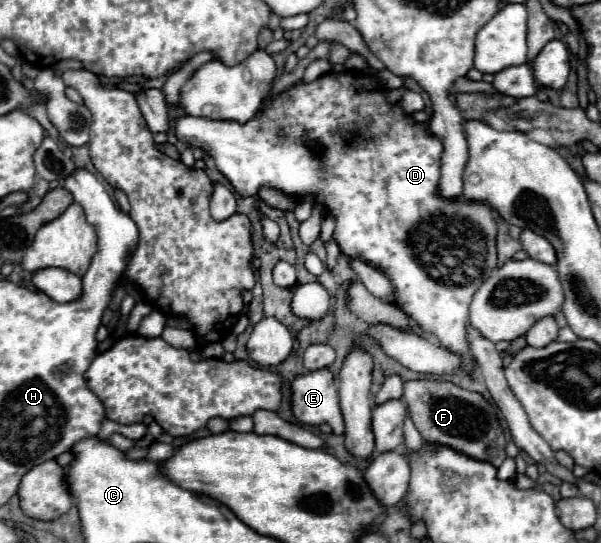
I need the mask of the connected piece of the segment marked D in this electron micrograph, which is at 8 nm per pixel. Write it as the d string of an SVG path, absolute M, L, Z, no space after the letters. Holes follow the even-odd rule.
M348 70L348 72L328 72L324 76L320 76L318 80L310 82L310 84L298 84L294 88L288 90L288 94L274 98L274 102L262 110L262 114L254 120L250 120L250 124L234 124L234 122L222 122L222 120L206 120L206 118L196 118L196 116L180 116L174 120L172 130L176 134L176 138L182 144L194 146L194 148L202 148L206 150L218 164L220 172L232 182L234 190L240 196L256 196L258 190L262 186L272 186L278 188L290 196L316 196L318 202L322 202L334 216L336 216L336 230L334 230L334 238L340 244L342 252L350 258L358 258L364 260L376 268L380 268L382 272L386 272L386 276L392 280L394 284L394 302L402 304L404 312L414 318L422 330L434 334L440 344L444 348L450 348L452 352L458 352L464 358L464 370L472 370L474 366L474 356L468 350L468 338L466 338L466 324L468 324L468 306L472 302L474 292L482 286L482 282L492 274L492 270L496 268L496 220L494 220L494 212L490 208L486 208L484 204L470 204L466 200L442 200L436 194L436 184L438 184L438 176L440 176L440 154L442 154L442 144L436 136L428 136L426 128L422 124L412 124L408 120L408 116L396 106L396 104L388 104L384 100L384 90L368 76L364 76L360 70ZM318 144L318 156L312 156L310 146Z

